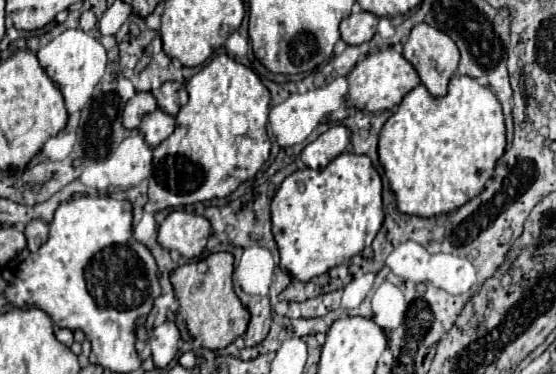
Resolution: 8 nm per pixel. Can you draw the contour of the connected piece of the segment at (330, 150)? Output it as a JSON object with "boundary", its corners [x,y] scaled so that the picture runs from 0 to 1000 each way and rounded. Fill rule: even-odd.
{"boundary":[[[617,332],[595,337],[585,358],[577,358],[567,380],[552,385],[541,406],[541,428],[556,449],[585,449],[599,422],[628,401],[631,385],[631,348]]]}

